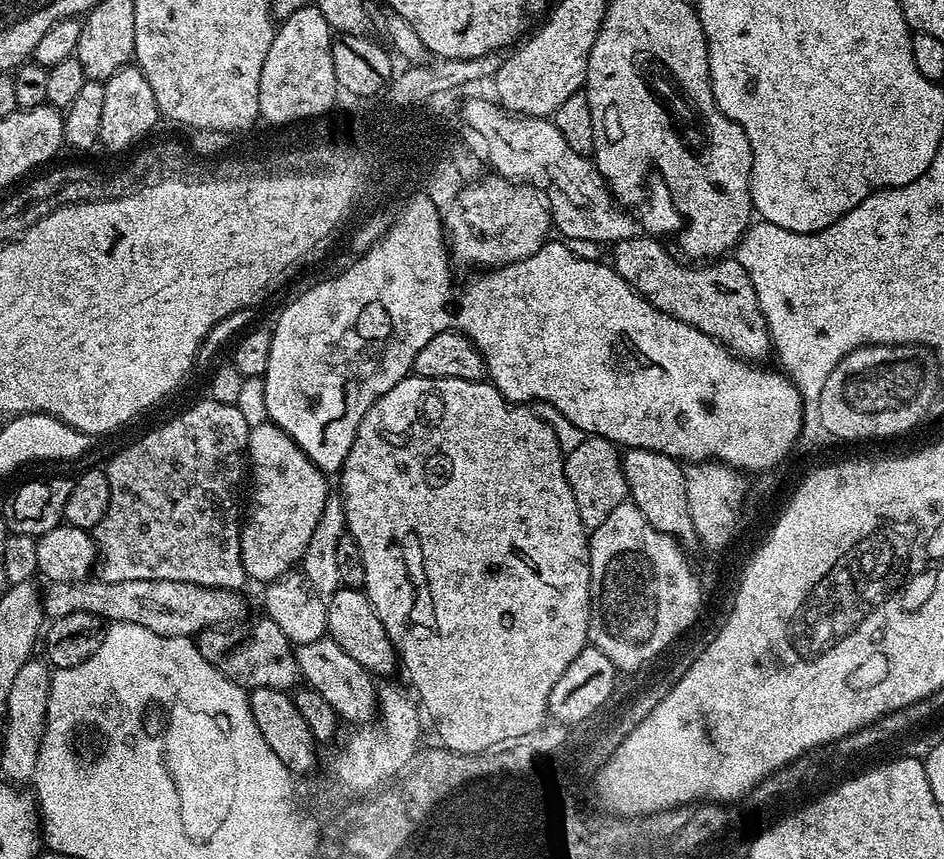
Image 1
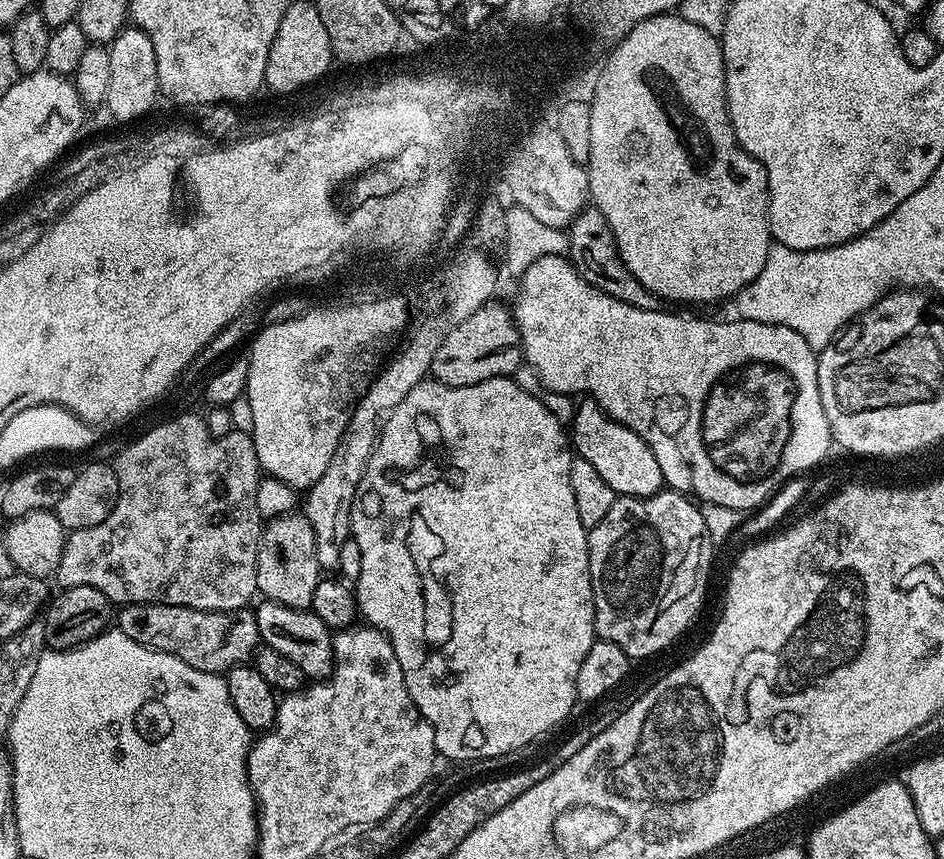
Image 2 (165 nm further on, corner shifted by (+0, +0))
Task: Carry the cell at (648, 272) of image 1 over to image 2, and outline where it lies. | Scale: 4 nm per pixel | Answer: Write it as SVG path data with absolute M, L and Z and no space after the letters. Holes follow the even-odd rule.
M585 207L568 225L566 235L568 238L567 259L572 261L572 265L576 267L578 274L582 274L582 278L586 278L586 282L590 282L598 290L602 290L630 306L638 306L642 310L657 310L661 307L660 297L655 296L653 292L648 292L646 286L642 286L642 282L638 282L638 278L634 278L634 274L630 274L630 270L626 270L626 266L620 261L614 234L610 230L606 218L602 218L602 214L596 207Z

